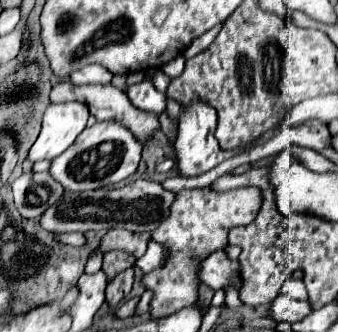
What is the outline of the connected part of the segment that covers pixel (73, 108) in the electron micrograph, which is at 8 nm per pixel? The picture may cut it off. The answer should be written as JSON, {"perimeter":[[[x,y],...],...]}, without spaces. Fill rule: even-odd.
{"perimeter":[[[51,103],[43,115],[41,133],[33,143],[27,159],[35,163],[41,159],[53,159],[63,153],[85,129],[87,119],[89,109],[85,103]]]}

